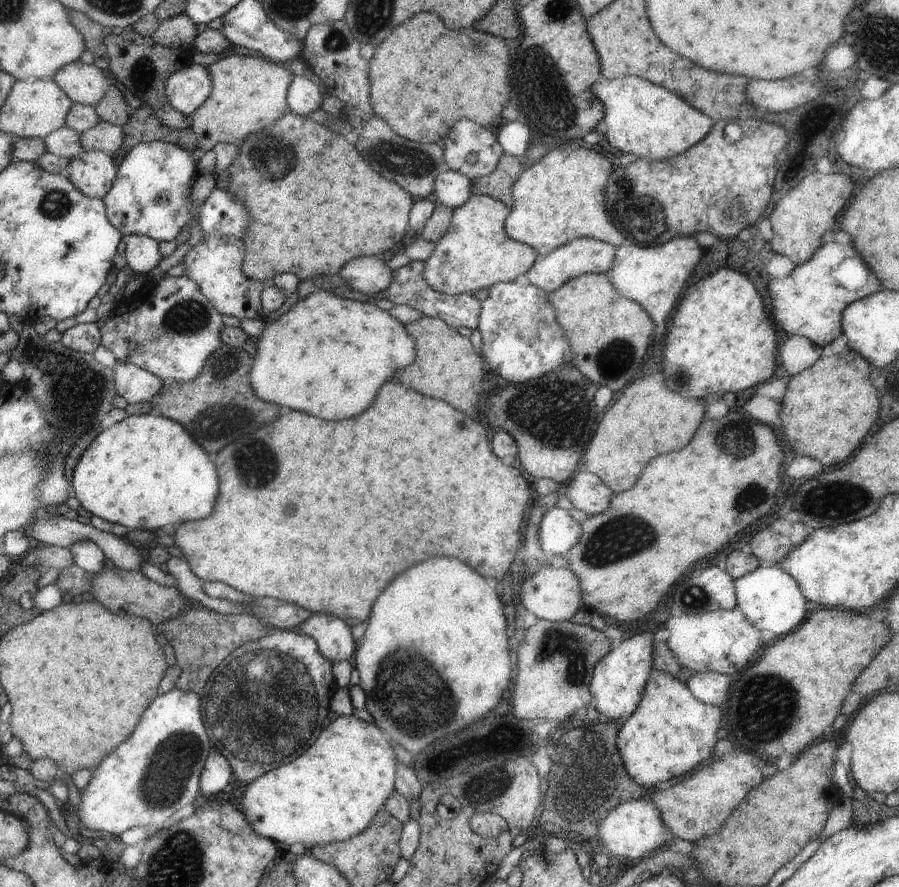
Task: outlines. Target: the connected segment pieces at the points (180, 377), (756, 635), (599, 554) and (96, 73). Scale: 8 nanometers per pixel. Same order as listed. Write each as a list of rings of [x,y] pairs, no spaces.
[[[166,274],[146,294],[137,292],[115,306],[107,323],[102,327],[103,345],[112,348],[119,361],[139,366],[159,376],[164,382],[188,382],[202,372],[204,363],[223,344],[220,330],[224,325],[222,315],[195,280],[189,279],[185,274],[177,277]]]
[[[737,608],[718,609],[701,615],[684,615],[679,617],[670,617],[666,624],[666,629],[670,632],[670,637],[666,644],[673,650],[679,658],[682,666],[696,670],[697,673],[714,671],[726,676],[732,676],[734,670],[742,670],[758,652],[762,642],[766,644],[766,638],[762,638],[762,631],[752,624],[751,620]]]
[[[731,409],[726,416],[719,419],[703,420],[703,426],[696,431],[692,444],[686,444],[686,448],[678,450],[678,452],[664,453],[664,456],[656,456],[656,460],[651,460],[644,468],[643,474],[640,475],[640,484],[635,484],[628,490],[615,493],[614,499],[611,500],[610,506],[606,511],[602,511],[598,515],[592,515],[588,520],[581,524],[581,535],[579,541],[569,550],[568,557],[569,568],[572,572],[579,576],[579,583],[583,590],[584,608],[588,610],[600,610],[601,616],[612,616],[618,622],[634,622],[640,620],[642,616],[646,616],[650,610],[654,610],[658,606],[658,602],[662,600],[662,596],[676,584],[676,580],[690,568],[694,566],[698,560],[714,554],[720,546],[724,546],[726,542],[730,542],[740,530],[744,530],[748,524],[752,524],[752,520],[764,516],[766,512],[772,510],[772,506],[776,504],[776,488],[780,486],[782,480],[782,460],[784,460],[784,452],[778,446],[778,438],[772,432],[770,426],[766,424],[756,424],[756,419],[747,416],[740,409]]]
[[[82,60],[62,67],[55,81],[68,92],[75,103],[94,105],[95,107],[107,95],[112,81],[106,72]]]

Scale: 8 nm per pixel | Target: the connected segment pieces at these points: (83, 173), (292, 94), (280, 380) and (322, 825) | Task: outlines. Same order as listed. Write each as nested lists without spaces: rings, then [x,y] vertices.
[[[84,151],[73,159],[68,176],[89,197],[105,198],[114,188],[119,164],[106,151]]]
[[[296,75],[295,82],[288,89],[288,106],[291,112],[306,117],[306,114],[320,108],[320,102],[322,94],[318,86]]]
[[[326,290],[314,291],[314,294],[310,294],[308,298],[300,299],[296,306],[290,308],[288,312],[284,313],[275,322],[265,324],[265,329],[258,337],[258,349],[256,355],[254,355],[252,370],[249,374],[250,384],[255,391],[255,395],[262,400],[268,400],[268,402],[274,402],[274,404],[280,404],[280,406],[288,406],[288,408],[294,408],[294,410],[300,410],[300,412],[306,412],[306,414],[312,414],[312,416],[320,416],[320,418],[326,418],[326,420],[344,420],[344,418],[350,418],[350,416],[358,416],[362,414],[366,408],[370,408],[370,404],[374,402],[380,386],[392,378],[392,374],[398,371],[398,368],[407,367],[414,362],[415,356],[418,355],[418,349],[415,347],[415,337],[407,331],[406,325],[399,322],[395,317],[392,317],[388,311],[380,310],[378,306],[374,304],[368,304],[368,302],[352,302],[352,300],[346,300],[346,298],[340,298],[340,296],[334,296]]]
[[[339,715],[334,722],[327,722],[323,734],[298,758],[264,773],[248,786],[240,787],[243,813],[260,836],[284,842],[288,846],[300,842],[306,848],[311,848],[351,839],[370,826],[382,804],[396,792],[397,774],[396,753],[384,738],[382,730],[355,715]]]

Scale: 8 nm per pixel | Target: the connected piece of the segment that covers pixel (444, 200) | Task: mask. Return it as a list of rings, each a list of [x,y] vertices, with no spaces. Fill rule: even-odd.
[[[449,168],[436,178],[432,198],[435,202],[445,204],[453,209],[461,207],[472,195],[472,181],[473,179],[469,176]]]

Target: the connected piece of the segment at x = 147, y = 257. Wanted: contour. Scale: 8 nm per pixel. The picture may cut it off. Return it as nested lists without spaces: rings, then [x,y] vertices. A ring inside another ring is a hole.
[[[126,235],[127,264],[137,273],[146,274],[156,268],[163,259],[160,253],[159,241],[146,235]]]

